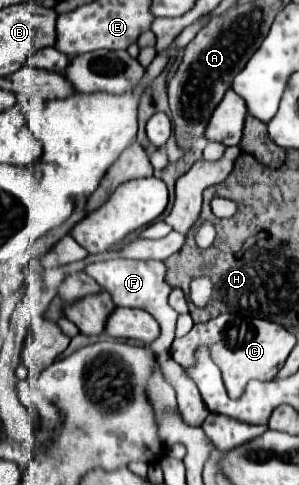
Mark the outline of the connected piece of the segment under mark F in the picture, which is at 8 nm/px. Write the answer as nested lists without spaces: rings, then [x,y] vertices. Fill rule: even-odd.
[[[107,260],[107,262],[95,262],[85,268],[89,276],[93,276],[101,288],[111,292],[115,306],[127,306],[127,308],[141,308],[149,312],[161,326],[161,336],[151,342],[151,348],[155,350],[157,356],[169,352],[171,342],[175,338],[175,322],[177,322],[177,312],[169,306],[167,298],[171,294],[171,286],[165,282],[165,264],[159,260]]]

